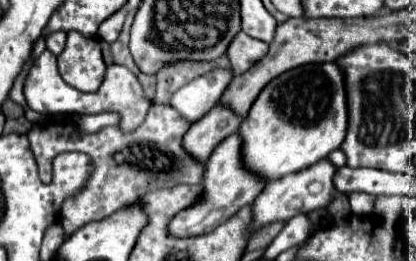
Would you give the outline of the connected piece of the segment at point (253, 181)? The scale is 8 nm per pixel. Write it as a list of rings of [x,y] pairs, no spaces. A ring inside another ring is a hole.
[[[231,135],[221,145],[211,153],[211,157],[205,163],[205,173],[201,181],[203,193],[197,197],[197,201],[183,211],[179,211],[171,221],[169,221],[169,233],[173,237],[197,237],[211,233],[217,225],[225,223],[233,215],[243,209],[243,205],[251,205],[255,197],[261,193],[265,187],[263,181],[259,181],[255,175],[247,173],[247,169],[241,163],[241,141],[239,135]]]

